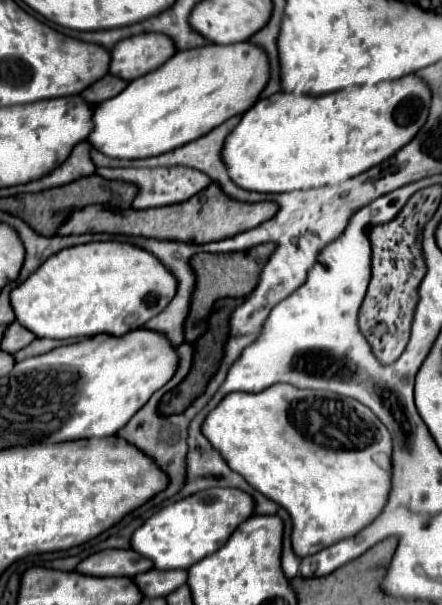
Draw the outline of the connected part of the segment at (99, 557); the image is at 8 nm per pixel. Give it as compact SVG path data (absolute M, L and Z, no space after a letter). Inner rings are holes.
M107 549L93 553L77 565L77 571L83 575L95 577L135 577L153 569L147 557L139 557L133 549Z

